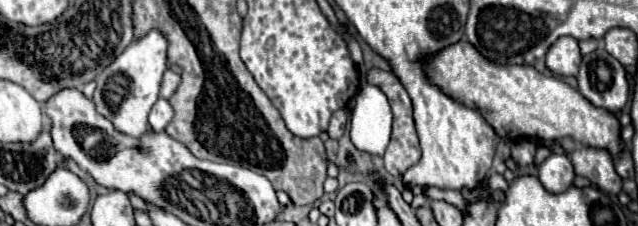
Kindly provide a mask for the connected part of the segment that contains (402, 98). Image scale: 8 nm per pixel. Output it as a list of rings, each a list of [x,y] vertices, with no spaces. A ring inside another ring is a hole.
[[[369,69],[367,79],[387,95],[389,105],[393,109],[393,135],[391,135],[391,143],[389,143],[385,155],[383,155],[383,161],[385,161],[385,169],[391,175],[401,175],[419,161],[419,137],[417,137],[417,131],[415,131],[411,97],[407,95],[407,89],[403,87],[403,83],[393,73],[387,73],[387,71],[381,71],[381,69]]]

